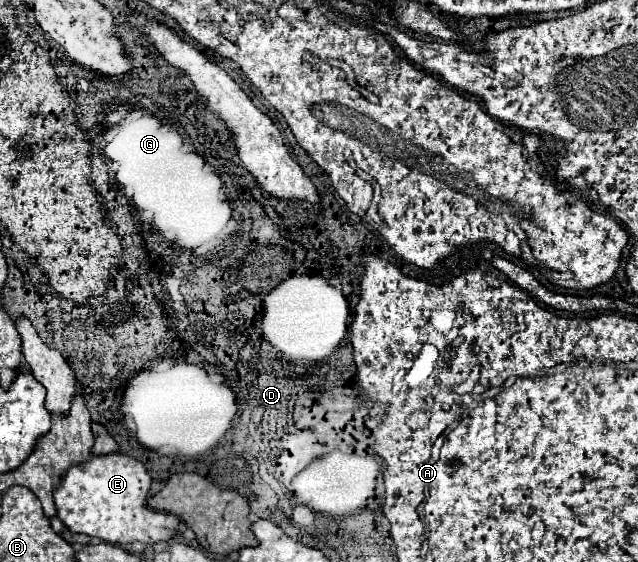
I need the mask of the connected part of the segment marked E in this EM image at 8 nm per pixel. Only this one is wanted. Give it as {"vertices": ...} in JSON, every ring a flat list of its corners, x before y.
{"vertices":[[119,452,93,456,87,464,69,468,67,476,63,476,63,482,55,490,57,516,71,532,111,544,169,542,179,528,179,520,173,514,155,512,147,506,151,484,151,474,131,456]]}

